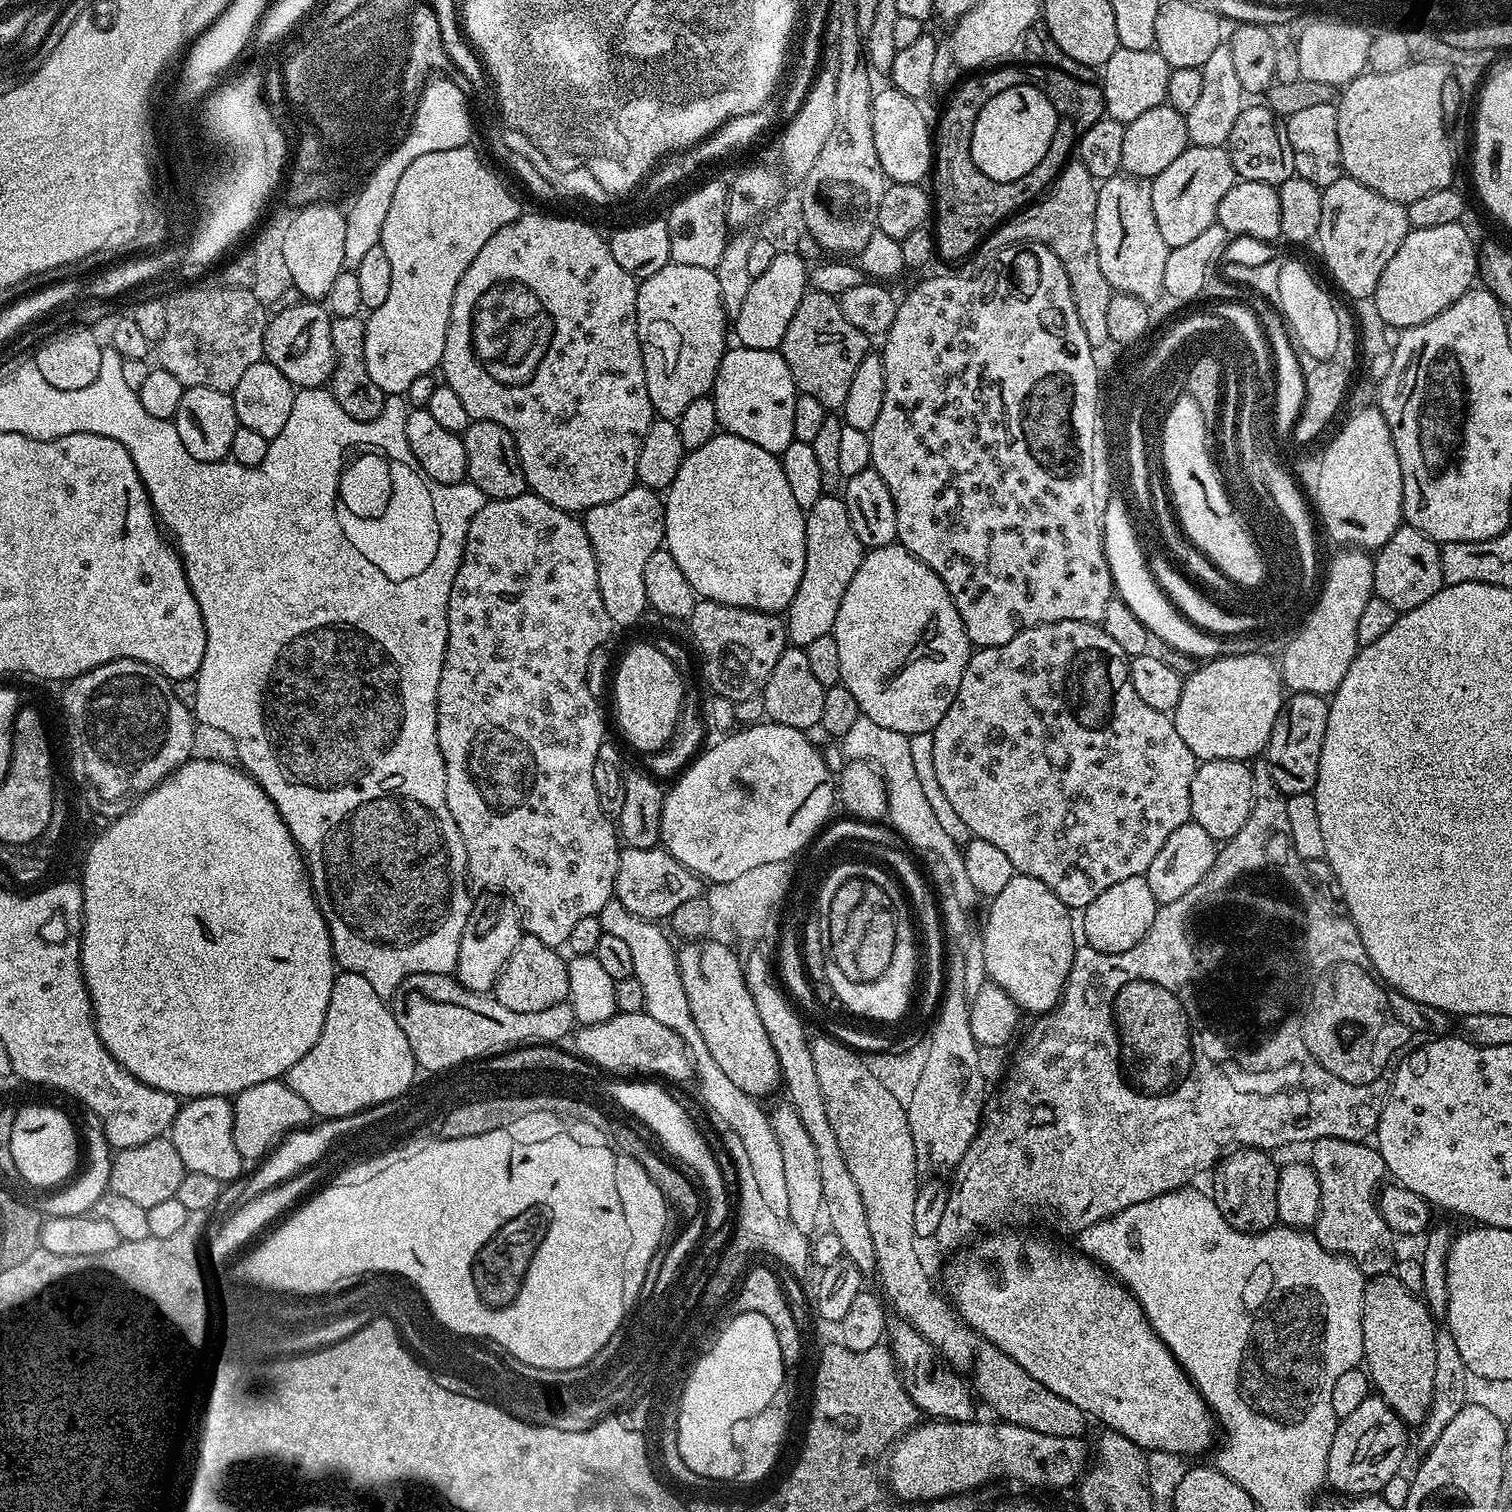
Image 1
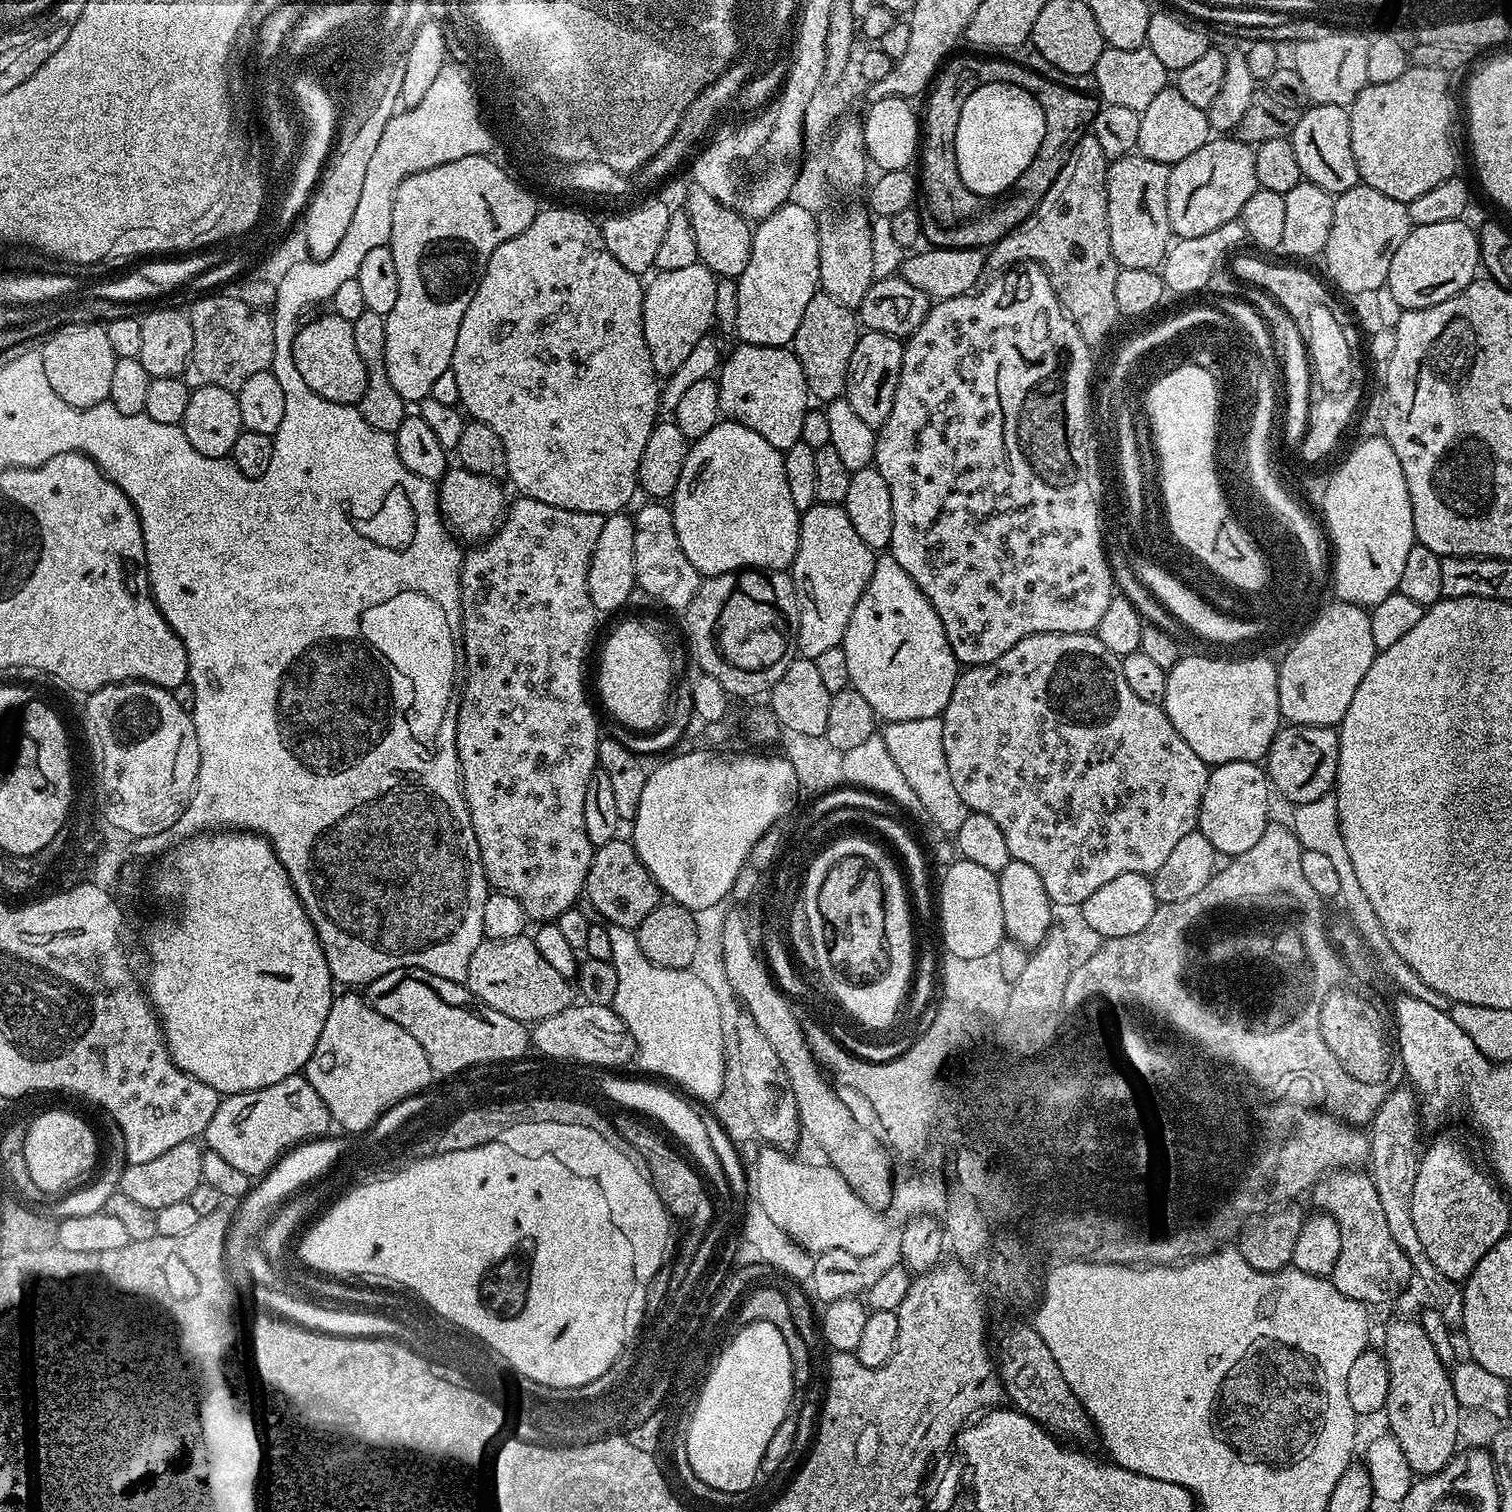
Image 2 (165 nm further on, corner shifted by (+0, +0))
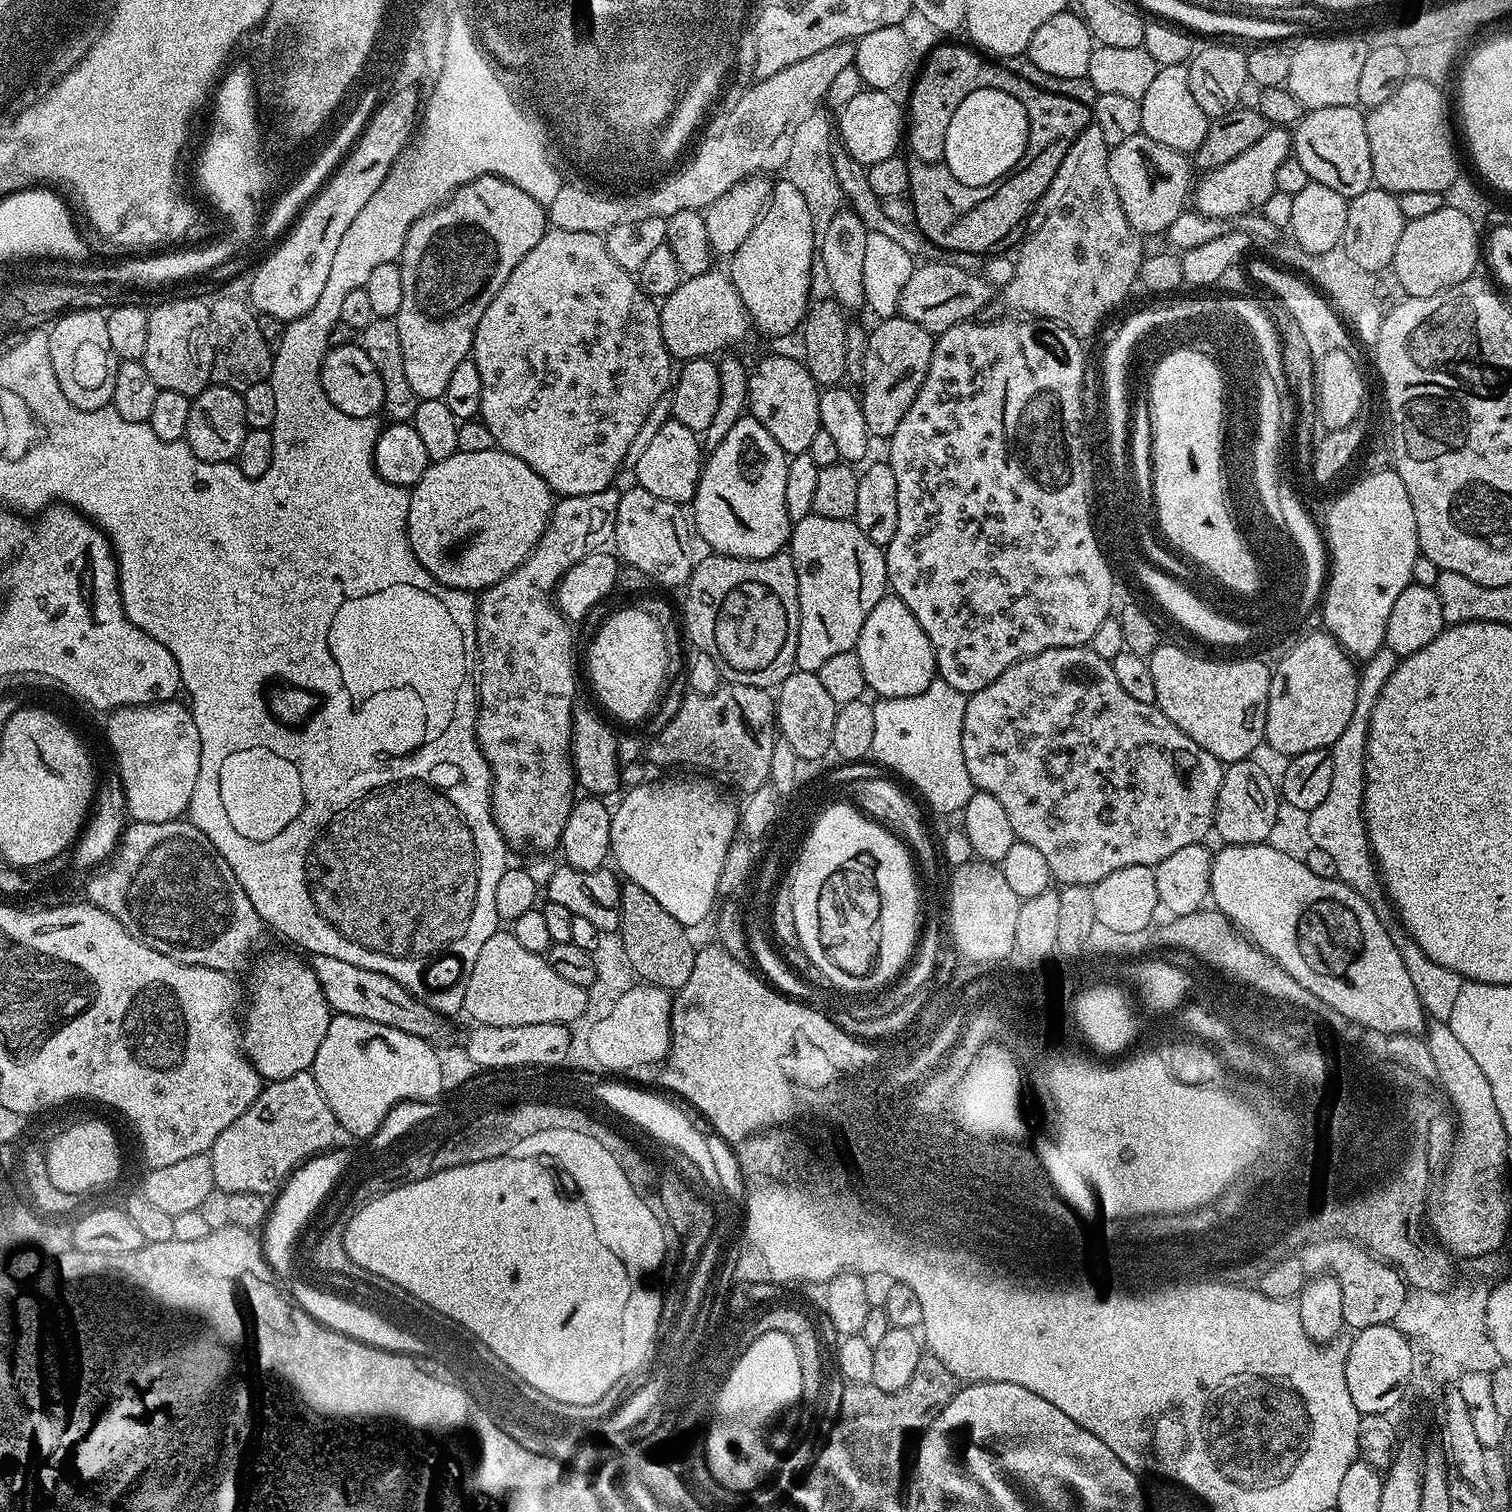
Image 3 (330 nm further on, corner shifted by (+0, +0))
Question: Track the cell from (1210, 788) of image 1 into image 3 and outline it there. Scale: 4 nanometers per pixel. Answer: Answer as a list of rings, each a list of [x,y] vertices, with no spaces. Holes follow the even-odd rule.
[[[1235,760],[1225,767],[1222,786],[1218,790],[1216,813],[1212,815],[1215,835],[1220,835],[1225,845],[1265,843],[1276,823],[1276,810],[1281,803],[1277,785],[1266,778],[1258,762]]]

